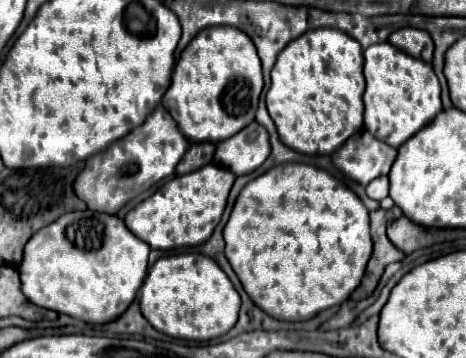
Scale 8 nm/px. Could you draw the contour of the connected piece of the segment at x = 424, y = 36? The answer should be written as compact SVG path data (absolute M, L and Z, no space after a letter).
M403 27L391 33L389 43L395 45L397 49L403 49L411 57L419 57L427 63L433 59L433 41L431 35L423 29L413 29L413 27Z

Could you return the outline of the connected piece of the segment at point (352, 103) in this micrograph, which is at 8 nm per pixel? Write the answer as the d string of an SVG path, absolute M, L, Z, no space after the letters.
M311 29L279 53L271 71L271 89L267 91L265 101L277 133L287 147L305 155L329 155L339 149L355 129L363 127L363 91L365 79L361 45L339 29Z

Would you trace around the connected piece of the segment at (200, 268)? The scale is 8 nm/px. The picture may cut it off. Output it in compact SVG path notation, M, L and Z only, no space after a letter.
M181 253L161 257L149 269L141 287L141 313L161 333L189 341L209 341L225 335L239 313L239 293L223 269L203 253Z

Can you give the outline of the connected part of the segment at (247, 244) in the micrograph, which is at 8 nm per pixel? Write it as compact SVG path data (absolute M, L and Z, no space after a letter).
M285 163L285 165L277 165L271 167L269 171L265 171L263 175L255 177L253 181L249 181L243 191L239 193L235 207L231 211L231 217L225 225L225 257L229 259L235 275L239 277L245 293L251 297L251 301L261 307L267 315L271 315L273 319L281 319L281 321L305 321L315 317L319 311L329 309L333 305L341 305L361 283L361 277L365 273L367 261L371 257L371 249L373 249L373 241L371 241L370 234L370 219L367 207L361 203L361 199L347 187L343 185L339 179L335 179L333 175L329 175L323 169L311 167L311 165L303 165L303 163Z

